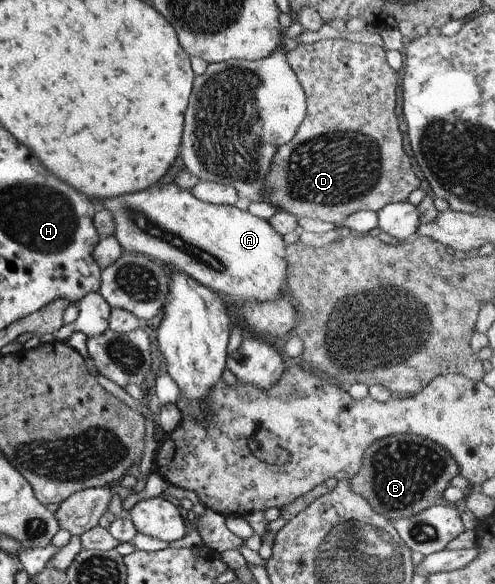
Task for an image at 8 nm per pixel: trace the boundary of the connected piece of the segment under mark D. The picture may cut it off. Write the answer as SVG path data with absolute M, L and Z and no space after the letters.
M318 40L313 44L301 44L290 50L286 55L288 66L296 74L296 79L305 95L306 111L302 122L298 126L296 133L286 144L278 146L270 160L270 170L264 178L264 198L260 202L266 202L270 206L276 206L288 214L292 214L297 219L306 217L308 219L317 219L326 223L340 226L350 214L359 211L377 212L386 206L386 204L406 201L412 190L416 190L420 185L420 180L414 176L410 160L404 150L402 150L402 136L398 130L394 106L396 106L396 86L398 86L398 74L388 66L385 58L385 50L380 46L370 44L356 44L348 40Z

